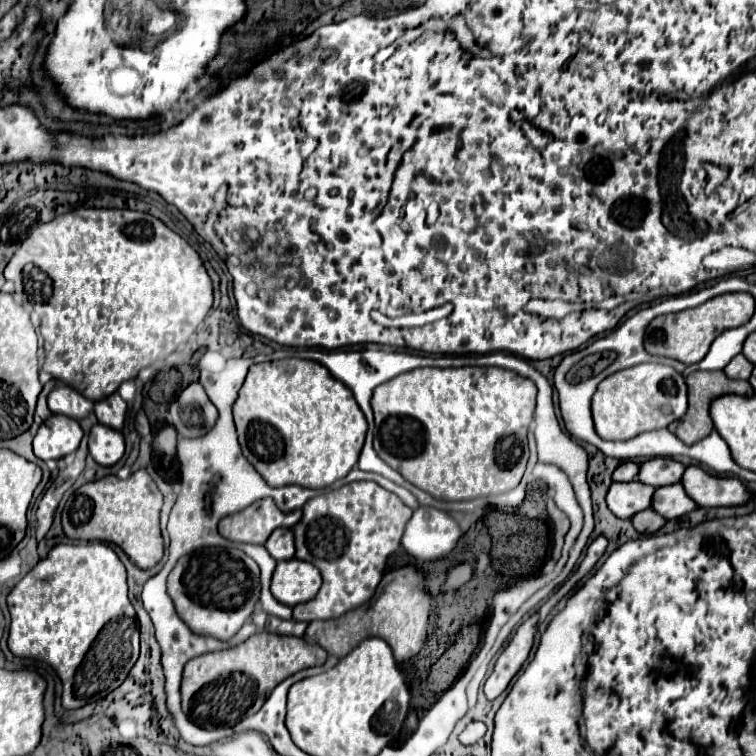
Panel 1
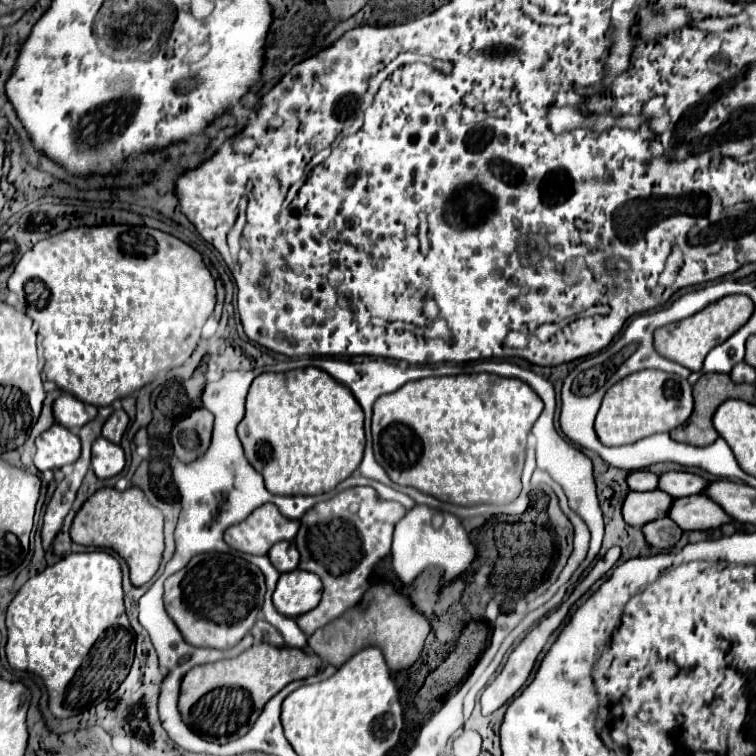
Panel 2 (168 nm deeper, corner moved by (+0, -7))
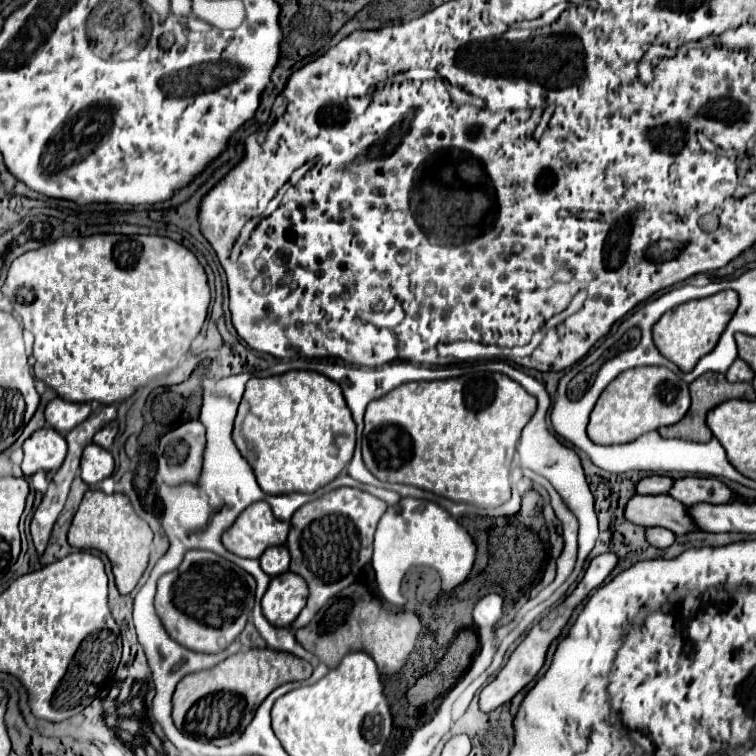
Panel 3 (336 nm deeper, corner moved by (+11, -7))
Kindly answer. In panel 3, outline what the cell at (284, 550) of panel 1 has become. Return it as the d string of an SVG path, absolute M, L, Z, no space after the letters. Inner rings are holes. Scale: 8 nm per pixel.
M272 546L260 556L260 566L268 576L278 576L290 566L290 552L286 546Z

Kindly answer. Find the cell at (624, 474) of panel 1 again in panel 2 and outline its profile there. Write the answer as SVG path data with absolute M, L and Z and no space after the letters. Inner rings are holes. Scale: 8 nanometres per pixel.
M639 470L639 472L631 472L629 478L627 478L627 484L631 490L655 490L657 484L659 484L659 476L653 474L653 472L647 472L647 470Z

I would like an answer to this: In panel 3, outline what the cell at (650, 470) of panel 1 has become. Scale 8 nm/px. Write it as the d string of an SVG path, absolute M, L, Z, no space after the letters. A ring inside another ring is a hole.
M684 476L676 480L668 494L686 506L698 504L698 502L724 504L734 498L734 492L726 488L718 478L698 478L698 476L696 478Z

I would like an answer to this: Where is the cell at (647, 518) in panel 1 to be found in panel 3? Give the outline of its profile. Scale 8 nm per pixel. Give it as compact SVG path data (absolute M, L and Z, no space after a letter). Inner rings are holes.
M652 526L646 530L646 540L654 546L654 548L668 548L674 542L674 532L668 528L660 528L660 526Z

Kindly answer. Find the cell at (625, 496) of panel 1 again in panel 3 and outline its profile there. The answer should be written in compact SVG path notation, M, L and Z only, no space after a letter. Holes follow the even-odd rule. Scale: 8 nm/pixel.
M634 494L624 510L624 516L638 526L662 526L674 534L686 534L696 530L692 520L686 514L686 506L678 500L672 500L668 494L658 496L638 496Z

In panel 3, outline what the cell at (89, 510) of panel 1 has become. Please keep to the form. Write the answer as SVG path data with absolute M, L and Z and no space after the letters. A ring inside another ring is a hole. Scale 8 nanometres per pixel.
M88 490L84 500L74 514L72 526L68 530L68 542L74 548L96 548L104 552L112 562L112 572L120 594L130 594L138 584L142 572L148 566L148 554L152 544L150 526L134 512L130 498L126 494L104 494L102 490Z

